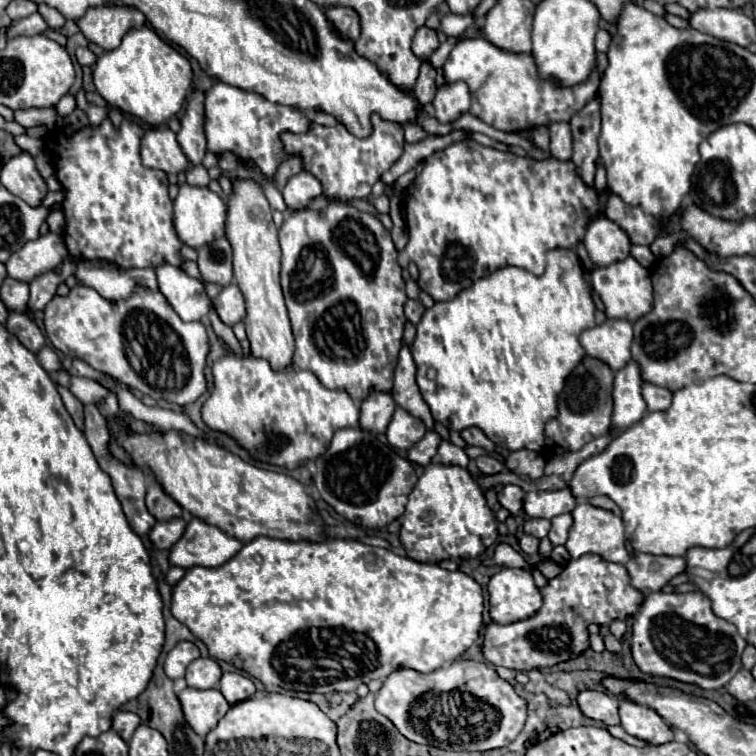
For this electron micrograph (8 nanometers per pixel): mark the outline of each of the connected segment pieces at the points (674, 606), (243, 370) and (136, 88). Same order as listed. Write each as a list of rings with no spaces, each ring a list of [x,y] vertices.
[[[700,591],[692,593],[650,593],[646,601],[640,605],[638,613],[634,615],[632,625],[632,657],[636,665],[650,675],[672,677],[684,683],[694,683],[704,689],[720,689],[724,687],[740,669],[740,655],[746,647],[746,641],[738,635],[736,627],[728,621],[716,617],[710,607],[710,599],[706,599]]]
[[[226,355],[212,363],[212,389],[200,413],[208,429],[236,439],[252,459],[296,469],[304,461],[314,461],[322,455],[334,431],[344,427],[354,429],[360,409],[346,391],[322,387],[310,371],[294,369],[294,365],[274,371],[270,363],[260,357]]]
[[[150,27],[128,31],[118,49],[106,51],[94,65],[92,81],[102,99],[124,113],[160,125],[174,117],[192,83],[192,67],[186,57],[164,43]]]

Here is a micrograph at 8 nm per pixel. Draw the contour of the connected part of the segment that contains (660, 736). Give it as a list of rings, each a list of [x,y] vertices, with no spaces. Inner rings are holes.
[[[622,701],[620,719],[626,733],[634,735],[636,739],[646,741],[648,745],[662,745],[662,743],[674,741],[672,727],[656,711],[650,711],[648,707]]]

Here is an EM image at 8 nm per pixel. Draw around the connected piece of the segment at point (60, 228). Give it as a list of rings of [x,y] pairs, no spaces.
[[[56,205],[54,207],[50,215],[46,218],[46,222],[49,226],[49,231],[57,234],[61,234],[64,231],[65,219],[60,206]]]

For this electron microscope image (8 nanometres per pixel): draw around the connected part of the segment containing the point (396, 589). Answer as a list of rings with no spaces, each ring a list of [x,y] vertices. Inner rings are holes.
[[[256,537],[242,545],[242,549],[228,559],[220,567],[190,567],[186,575],[172,589],[172,615],[184,623],[194,637],[198,637],[210,651],[210,657],[228,661],[236,669],[246,671],[254,679],[264,685],[282,687],[286,691],[304,691],[304,693],[334,693],[334,691],[356,691],[360,683],[368,683],[372,679],[384,679],[398,667],[410,667],[422,673],[430,673],[444,663],[456,661],[464,655],[464,651],[480,637],[484,629],[484,595],[482,587],[462,571],[448,571],[440,565],[418,563],[408,557],[398,557],[388,549],[364,545],[352,539],[330,539],[324,543],[308,543],[308,541],[282,541],[272,537]]]

